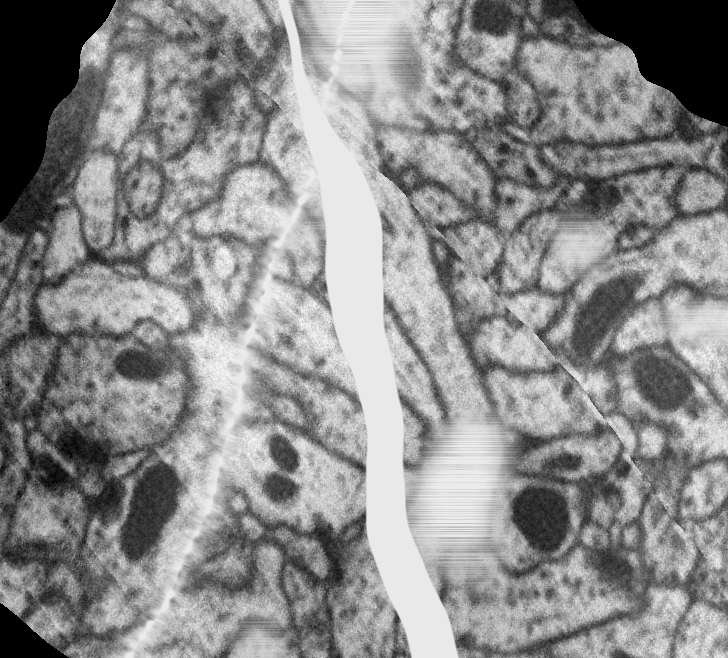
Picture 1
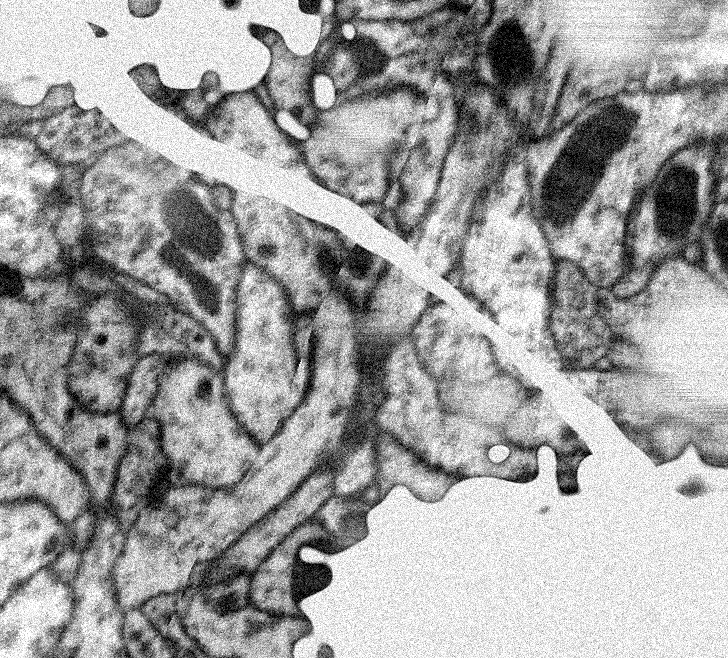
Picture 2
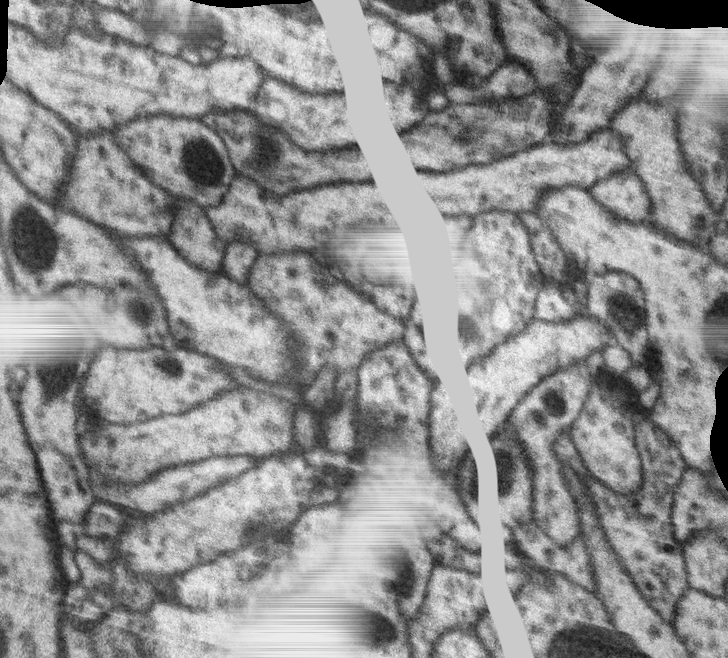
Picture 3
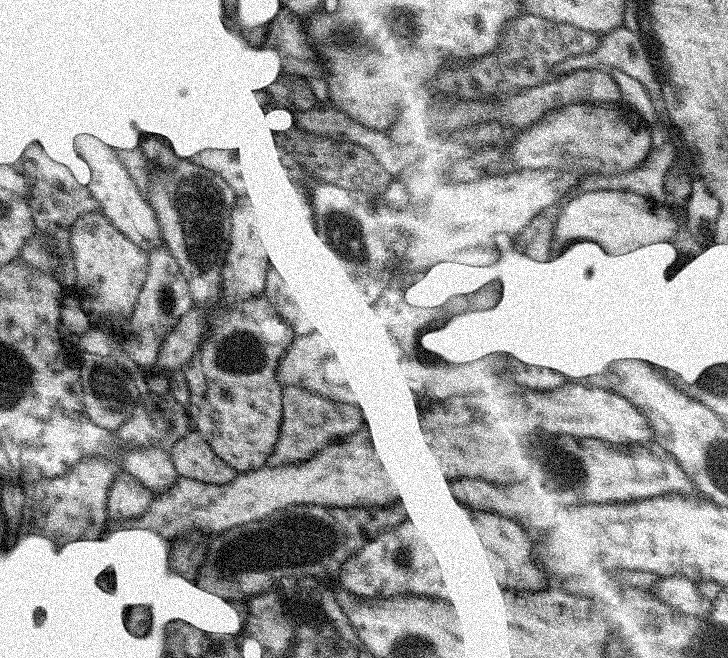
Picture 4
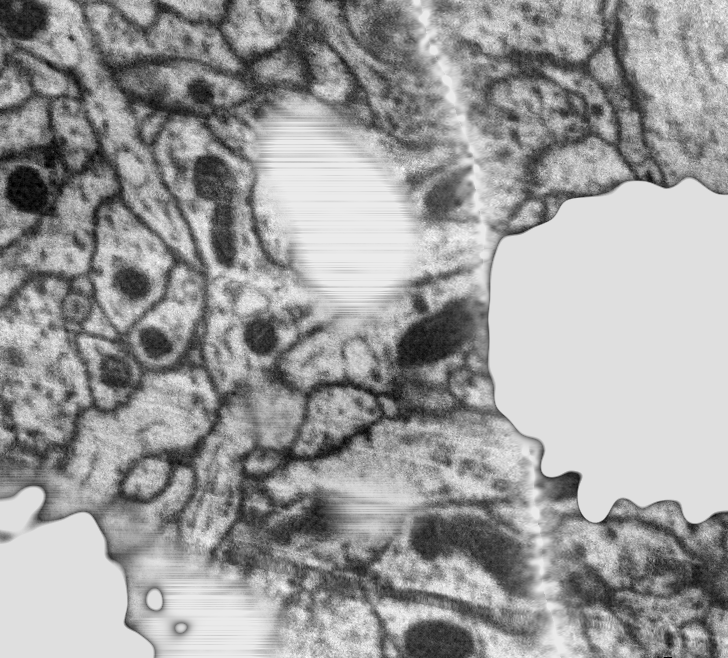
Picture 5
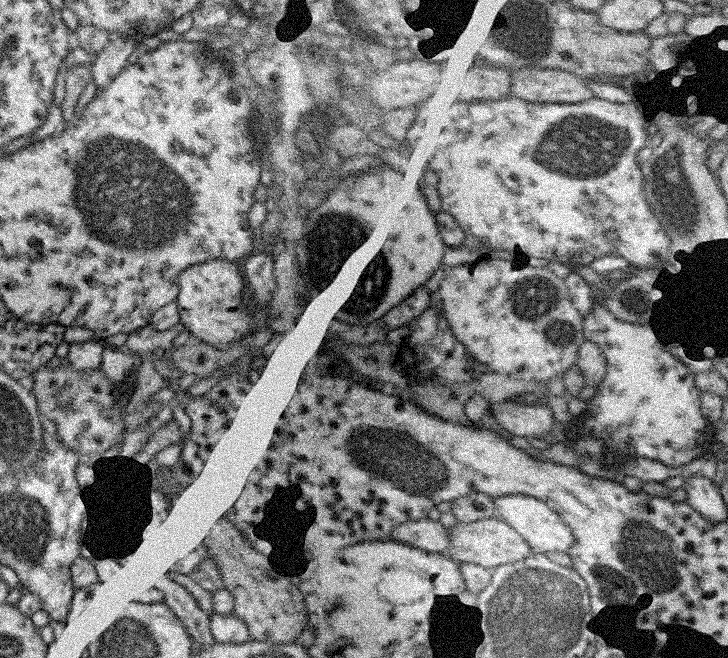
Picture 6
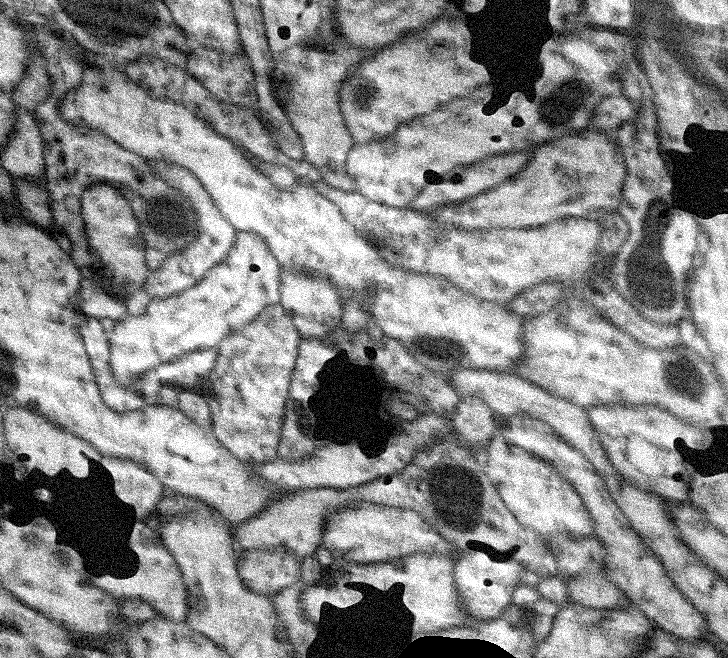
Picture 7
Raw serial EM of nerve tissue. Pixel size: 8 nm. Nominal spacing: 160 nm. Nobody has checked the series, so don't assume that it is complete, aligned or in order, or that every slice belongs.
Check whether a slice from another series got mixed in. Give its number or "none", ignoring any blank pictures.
6

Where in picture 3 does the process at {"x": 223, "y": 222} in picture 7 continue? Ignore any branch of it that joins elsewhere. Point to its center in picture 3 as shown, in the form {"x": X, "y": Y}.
{"x": 549, "y": 407}

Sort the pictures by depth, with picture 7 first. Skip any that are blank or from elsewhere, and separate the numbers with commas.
7, 3, 4, 5, 2, 1

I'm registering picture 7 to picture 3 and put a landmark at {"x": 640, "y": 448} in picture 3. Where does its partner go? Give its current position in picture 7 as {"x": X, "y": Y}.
{"x": 87, "y": 235}

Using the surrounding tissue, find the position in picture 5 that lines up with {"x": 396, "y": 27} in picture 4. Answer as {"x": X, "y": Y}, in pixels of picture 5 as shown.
{"x": 391, "y": 51}

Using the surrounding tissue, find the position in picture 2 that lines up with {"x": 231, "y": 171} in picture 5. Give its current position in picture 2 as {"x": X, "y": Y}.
{"x": 187, "y": 509}

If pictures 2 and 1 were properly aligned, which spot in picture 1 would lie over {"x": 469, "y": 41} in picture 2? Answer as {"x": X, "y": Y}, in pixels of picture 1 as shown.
{"x": 239, "y": 111}

